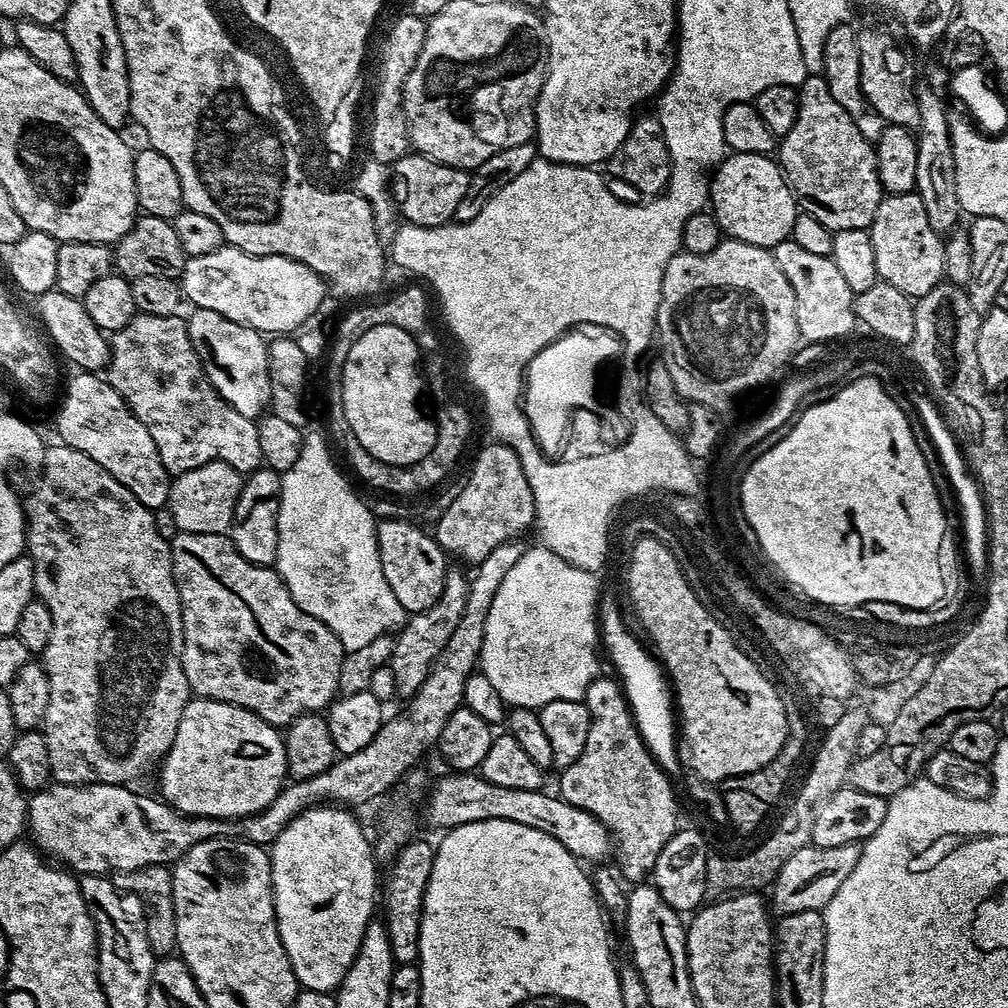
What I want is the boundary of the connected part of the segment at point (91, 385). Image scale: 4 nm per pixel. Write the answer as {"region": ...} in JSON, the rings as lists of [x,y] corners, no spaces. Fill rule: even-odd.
{"region":[[[83,370],[75,374],[77,376],[69,382],[68,389],[60,400],[60,409],[56,412],[56,432],[60,435],[57,437],[74,450],[82,450],[86,458],[94,458],[94,462],[98,462],[102,470],[118,478],[118,482],[122,482],[122,486],[126,486],[126,490],[130,490],[130,494],[134,494],[134,498],[138,498],[138,502],[145,504],[147,508],[155,510],[165,507],[168,504],[168,495],[171,494],[172,480],[168,476],[163,458],[160,457],[160,448],[152,437],[155,436],[153,429],[146,427],[129,410],[127,402],[109,386],[103,375]]]}

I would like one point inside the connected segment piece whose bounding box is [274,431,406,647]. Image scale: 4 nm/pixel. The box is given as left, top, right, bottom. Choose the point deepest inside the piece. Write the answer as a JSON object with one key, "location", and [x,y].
{"location":[327,553]}

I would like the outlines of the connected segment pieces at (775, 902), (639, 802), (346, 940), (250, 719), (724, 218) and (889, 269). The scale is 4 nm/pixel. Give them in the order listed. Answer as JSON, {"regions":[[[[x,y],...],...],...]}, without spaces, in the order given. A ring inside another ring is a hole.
{"regions":[[[[847,843],[844,846],[818,847],[808,845],[796,850],[780,868],[773,884],[770,886],[771,911],[777,916],[802,913],[804,910],[821,911],[829,904],[839,886],[846,880],[847,875],[854,870],[861,857],[860,844]]],[[[601,674],[590,682],[586,690],[583,703],[588,705],[592,725],[586,734],[586,746],[582,746],[582,754],[578,754],[570,767],[559,773],[558,792],[563,800],[570,802],[570,806],[586,810],[591,816],[598,818],[602,826],[606,826],[612,836],[614,860],[620,863],[619,875],[629,885],[635,886],[651,873],[652,867],[658,862],[658,854],[662,854],[662,846],[666,846],[666,842],[670,842],[670,838],[678,831],[676,796],[672,793],[673,781],[669,774],[660,768],[639,736],[619,679],[611,678],[607,674]]],[[[336,806],[307,808],[303,816],[296,816],[288,823],[282,830],[282,834],[278,834],[278,838],[270,846],[270,859],[272,862],[272,900],[276,903],[276,925],[280,931],[282,946],[290,958],[290,966],[296,975],[297,985],[299,985],[301,989],[309,992],[335,993],[337,989],[339,989],[340,983],[346,978],[346,974],[358,954],[364,932],[374,920],[374,916],[372,916],[372,899],[374,899],[375,896],[377,899],[378,896],[378,884],[376,888],[376,868],[378,868],[378,861],[373,856],[373,845],[370,843],[370,836],[367,836],[367,834],[360,829],[359,822],[348,812],[351,811],[341,810]]],[[[193,697],[182,710],[174,742],[162,757],[160,792],[164,803],[183,816],[205,816],[219,820],[240,820],[262,812],[274,802],[288,776],[284,737],[258,714],[230,702]]],[[[732,152],[711,177],[710,208],[725,237],[772,250],[791,237],[798,201],[771,155]]],[[[915,190],[885,195],[878,206],[878,214],[874,214],[870,231],[874,242],[874,266],[881,281],[906,296],[919,298],[930,294],[930,290],[945,279],[945,241],[930,226],[925,207]]]]}

